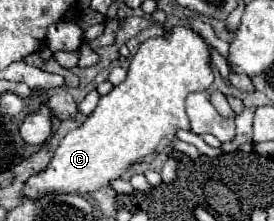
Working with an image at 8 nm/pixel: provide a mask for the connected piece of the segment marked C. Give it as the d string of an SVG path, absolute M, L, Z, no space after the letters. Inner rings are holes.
M174 26L162 36L148 38L140 44L138 52L132 56L128 76L110 94L102 96L96 110L84 120L80 128L68 132L48 166L48 170L30 176L24 194L42 196L48 192L94 192L106 186L110 180L120 178L126 166L134 162L152 162L172 140L176 130L190 130L188 116L184 114L184 100L192 92L204 92L214 82L214 72L210 66L210 46L206 40L188 26Z

